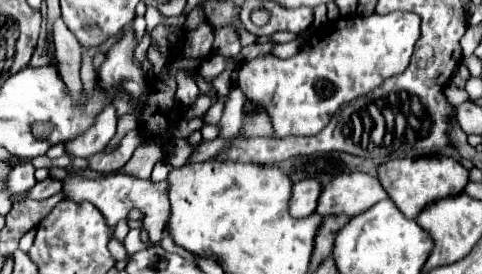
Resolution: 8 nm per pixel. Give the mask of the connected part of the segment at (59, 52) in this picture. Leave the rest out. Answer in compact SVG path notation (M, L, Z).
M58 17L52 25L54 45L56 45L56 57L58 57L58 69L66 87L74 102L82 96L83 85L80 79L80 57L82 47L78 39L68 31L62 17Z

